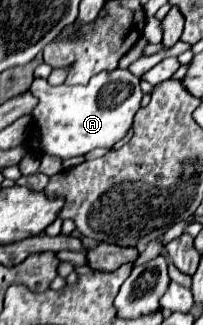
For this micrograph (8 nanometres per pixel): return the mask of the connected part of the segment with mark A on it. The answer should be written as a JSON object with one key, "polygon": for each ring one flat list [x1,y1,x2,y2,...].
{"polygon":[[129,69,101,71,89,85,77,87,51,87,47,79,37,77,31,85,31,93,39,99,33,109,35,137,29,137,29,147,43,155,55,155,61,159,85,155,95,147,109,149,113,143,123,139,133,127,133,117,141,107,143,91,139,87,139,77]]}

